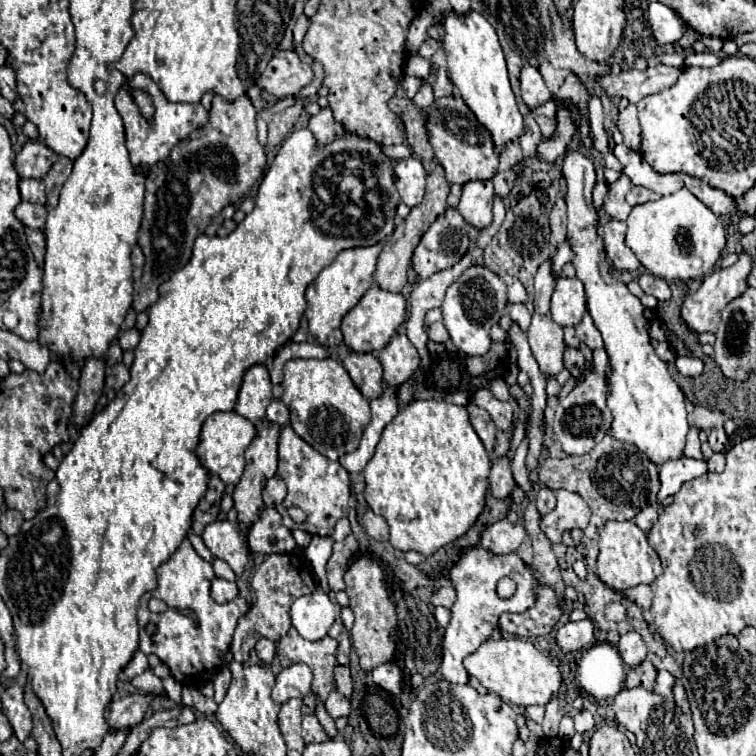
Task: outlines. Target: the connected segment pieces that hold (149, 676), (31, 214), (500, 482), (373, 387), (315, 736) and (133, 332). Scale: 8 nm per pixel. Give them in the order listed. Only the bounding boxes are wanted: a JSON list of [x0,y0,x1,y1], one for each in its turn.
[[130,669,164,695],[16,201,48,229],[488,457,516,499],[342,353,382,399],[302,715,330,743],[120,327,140,351]]

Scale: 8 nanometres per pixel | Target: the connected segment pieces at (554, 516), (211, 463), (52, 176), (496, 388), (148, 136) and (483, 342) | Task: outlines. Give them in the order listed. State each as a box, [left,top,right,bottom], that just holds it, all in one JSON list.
[[540,489,590,543],[196,411,256,485],[42,157,72,207],[490,379,510,401],[116,73,208,173],[442,265,506,355]]

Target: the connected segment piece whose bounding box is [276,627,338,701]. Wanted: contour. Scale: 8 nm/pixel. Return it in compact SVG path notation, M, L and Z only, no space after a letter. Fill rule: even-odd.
M294 627L278 641L276 655L282 667L294 663L306 663L314 673L312 693L318 695L322 701L334 689L334 665L336 665L336 639L324 637L318 641L308 641L298 635Z

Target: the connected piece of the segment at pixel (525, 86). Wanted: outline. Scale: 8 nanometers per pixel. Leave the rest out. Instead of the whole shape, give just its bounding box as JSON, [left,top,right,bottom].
[520,65,552,109]

